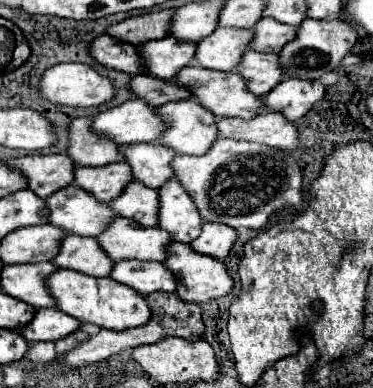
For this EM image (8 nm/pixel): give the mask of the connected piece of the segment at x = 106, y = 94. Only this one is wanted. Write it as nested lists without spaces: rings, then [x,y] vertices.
[[[80,62],[56,64],[48,68],[40,82],[42,96],[62,106],[102,106],[116,96],[110,78],[98,74],[92,66]]]

